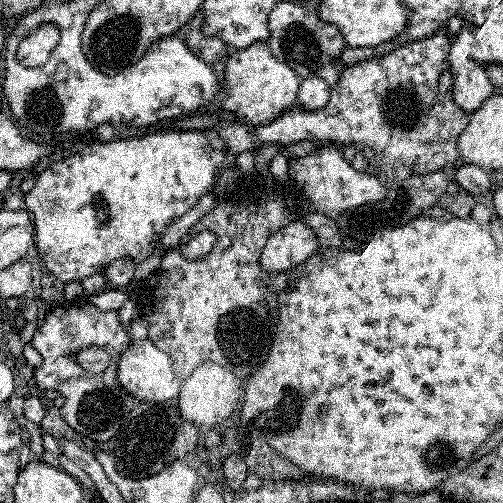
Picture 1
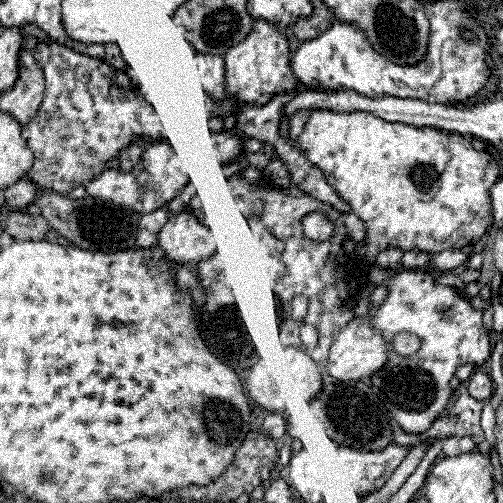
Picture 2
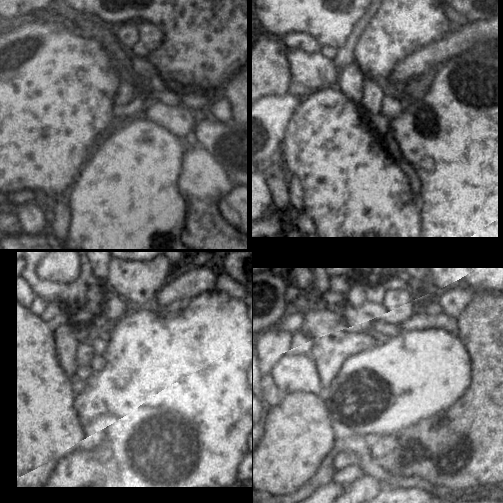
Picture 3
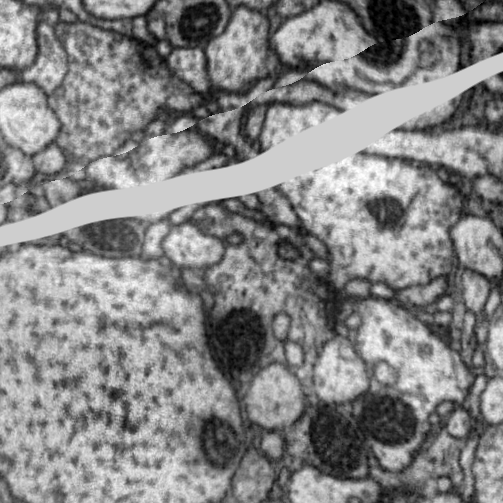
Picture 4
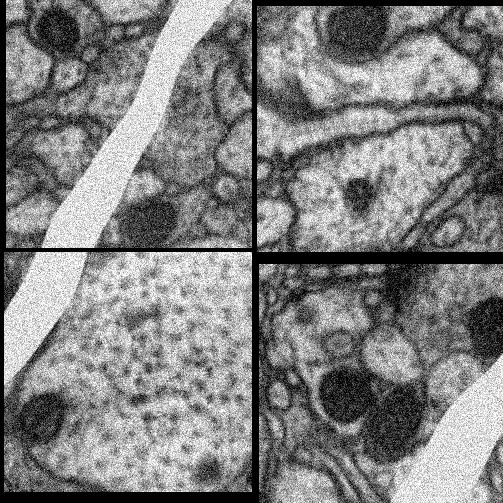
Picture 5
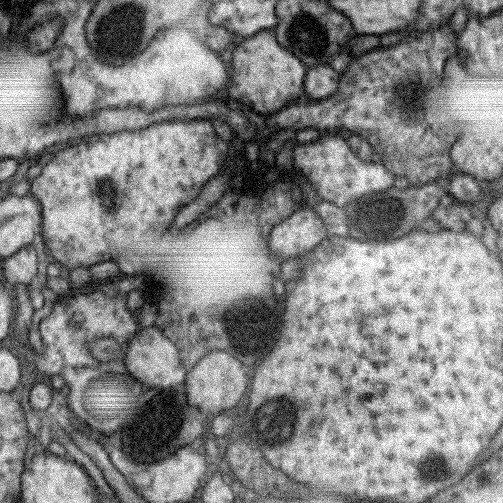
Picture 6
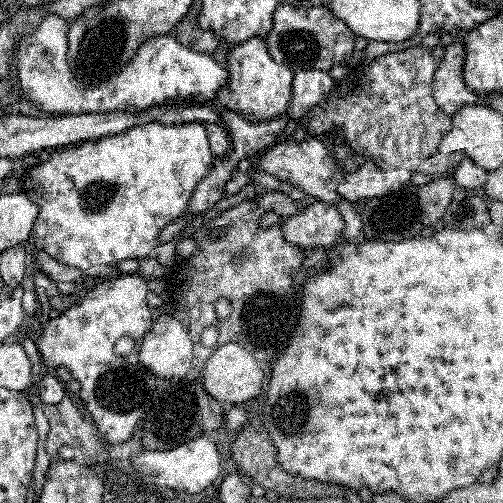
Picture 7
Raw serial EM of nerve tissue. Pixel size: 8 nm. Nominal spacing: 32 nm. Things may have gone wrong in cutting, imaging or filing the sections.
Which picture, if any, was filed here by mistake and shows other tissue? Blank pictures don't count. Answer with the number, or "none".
3

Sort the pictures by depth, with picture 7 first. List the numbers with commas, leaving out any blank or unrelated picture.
7, 4, 2, 5, 6, 1

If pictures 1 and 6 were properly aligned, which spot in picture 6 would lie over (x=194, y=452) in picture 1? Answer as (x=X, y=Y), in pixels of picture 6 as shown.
(x=200, y=440)

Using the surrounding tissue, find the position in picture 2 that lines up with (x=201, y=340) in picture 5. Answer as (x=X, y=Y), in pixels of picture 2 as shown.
(x=57, y=346)

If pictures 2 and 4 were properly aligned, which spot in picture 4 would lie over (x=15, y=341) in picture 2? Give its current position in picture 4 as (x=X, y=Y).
(x=20, y=343)

